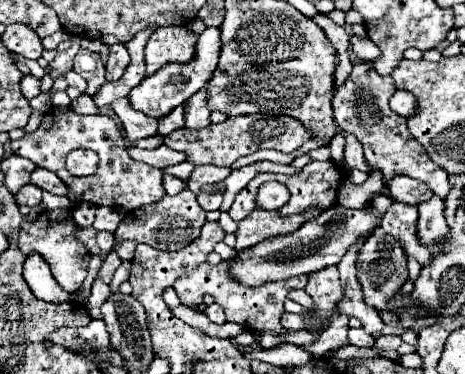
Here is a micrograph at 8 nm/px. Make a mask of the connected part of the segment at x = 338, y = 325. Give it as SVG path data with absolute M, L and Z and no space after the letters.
M338 316L330 322L328 328L324 328L320 332L320 336L316 338L316 342L312 344L306 344L302 348L306 348L306 352L310 352L312 356L316 358L322 358L326 352L334 350L334 348L340 348L340 346L346 346L348 344L348 316Z

